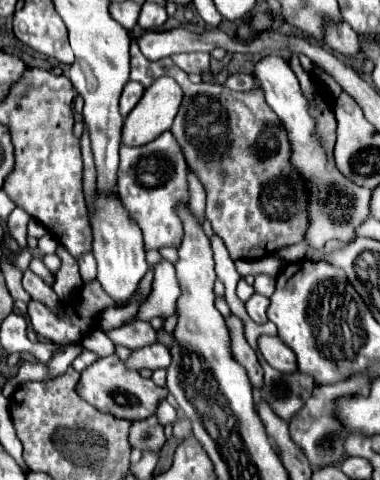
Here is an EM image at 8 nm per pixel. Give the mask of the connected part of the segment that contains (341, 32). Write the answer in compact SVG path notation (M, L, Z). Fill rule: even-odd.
M346 22L336 24L334 28L330 28L330 36L326 36L326 44L334 52L338 52L338 54L342 54L342 56L346 56L350 60L356 58L358 52L360 52L360 38L350 28L350 24L346 24Z

